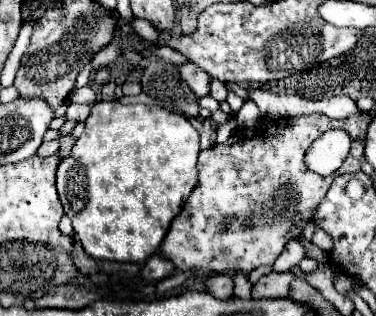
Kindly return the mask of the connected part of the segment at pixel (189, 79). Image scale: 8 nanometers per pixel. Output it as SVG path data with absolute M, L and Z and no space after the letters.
M186 63L182 67L178 67L180 77L186 81L186 85L196 93L196 95L208 95L208 83L210 83L210 75L204 73L198 65L194 63Z

